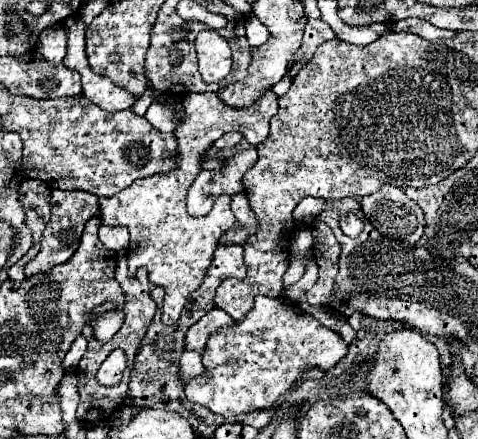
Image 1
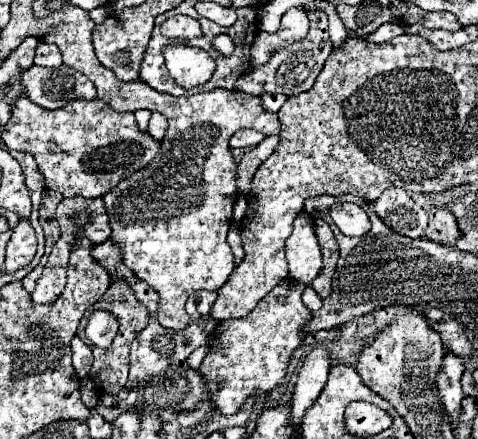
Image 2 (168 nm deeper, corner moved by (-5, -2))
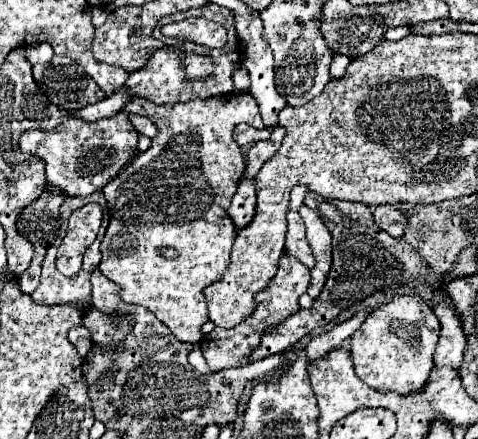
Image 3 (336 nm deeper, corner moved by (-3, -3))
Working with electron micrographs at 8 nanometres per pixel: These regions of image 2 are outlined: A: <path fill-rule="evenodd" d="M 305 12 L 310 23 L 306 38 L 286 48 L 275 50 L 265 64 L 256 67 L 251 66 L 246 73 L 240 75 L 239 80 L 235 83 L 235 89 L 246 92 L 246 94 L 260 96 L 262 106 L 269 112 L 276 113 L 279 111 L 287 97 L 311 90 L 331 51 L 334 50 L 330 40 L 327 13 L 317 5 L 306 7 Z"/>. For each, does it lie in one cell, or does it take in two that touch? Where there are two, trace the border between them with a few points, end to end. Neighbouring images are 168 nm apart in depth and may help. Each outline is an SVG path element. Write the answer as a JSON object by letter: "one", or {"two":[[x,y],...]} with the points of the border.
{"A":{"two":[[259,95],[262,92],[280,92],[288,96]]}}

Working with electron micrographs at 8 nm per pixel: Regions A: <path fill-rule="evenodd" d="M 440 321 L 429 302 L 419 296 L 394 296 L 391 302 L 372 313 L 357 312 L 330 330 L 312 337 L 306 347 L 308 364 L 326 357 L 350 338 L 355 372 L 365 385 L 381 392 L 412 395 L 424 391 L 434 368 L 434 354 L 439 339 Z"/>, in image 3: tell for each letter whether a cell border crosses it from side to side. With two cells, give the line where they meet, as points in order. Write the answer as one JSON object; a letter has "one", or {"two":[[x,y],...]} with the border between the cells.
{"A":{"two":[[368,313],[350,335],[350,338]]}}

